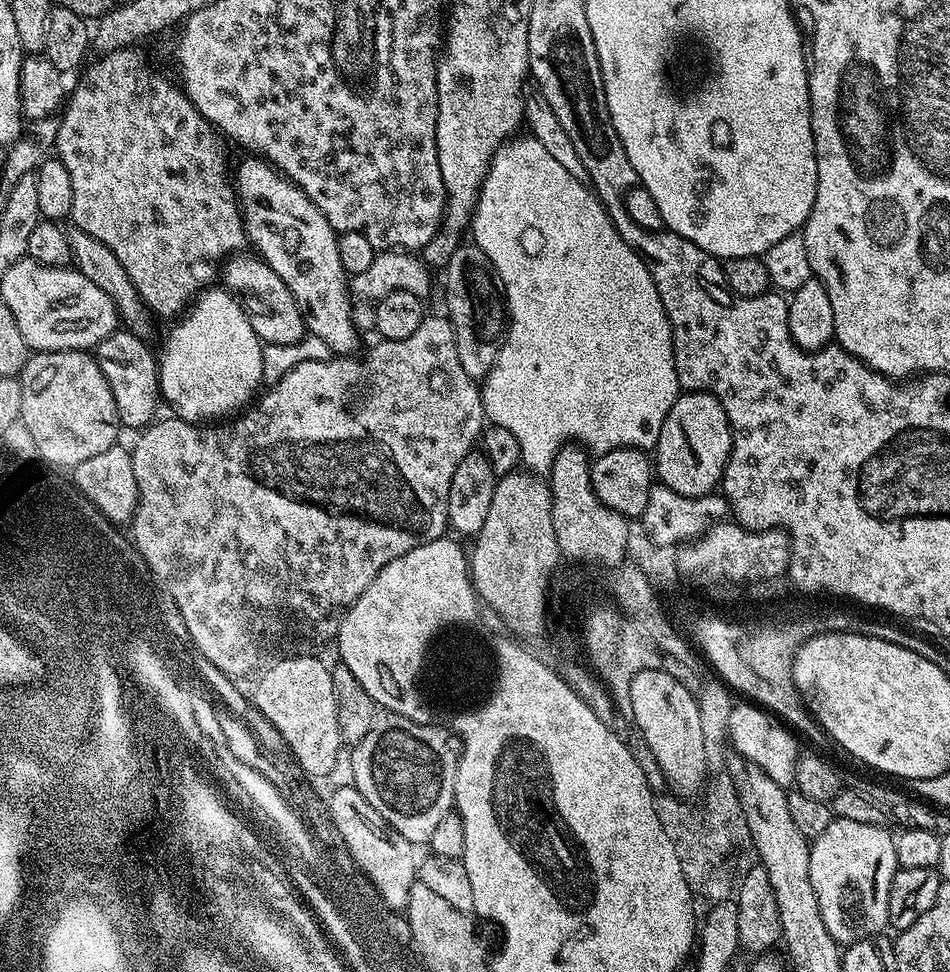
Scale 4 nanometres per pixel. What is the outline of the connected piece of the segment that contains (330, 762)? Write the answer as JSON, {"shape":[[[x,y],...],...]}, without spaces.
{"shape":[[[292,656],[289,660],[280,660],[276,665],[265,667],[259,673],[260,681],[256,684],[256,699],[254,705],[265,715],[278,730],[292,752],[293,758],[309,778],[323,778],[331,774],[341,759],[342,741],[338,726],[338,706],[334,694],[334,682],[329,665],[324,665],[316,656]]]}

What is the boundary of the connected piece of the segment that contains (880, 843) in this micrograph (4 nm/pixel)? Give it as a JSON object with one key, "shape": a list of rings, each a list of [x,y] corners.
{"shape":[[[834,818],[823,830],[820,837],[813,839],[810,844],[810,882],[814,886],[814,894],[818,894],[818,910],[822,910],[822,922],[826,922],[826,930],[836,939],[837,944],[847,946],[855,940],[871,940],[883,933],[889,927],[888,911],[890,910],[890,886],[894,882],[894,874],[897,870],[896,863],[896,841],[893,833],[887,832],[887,827],[878,824],[867,824],[866,822],[850,822]]]}

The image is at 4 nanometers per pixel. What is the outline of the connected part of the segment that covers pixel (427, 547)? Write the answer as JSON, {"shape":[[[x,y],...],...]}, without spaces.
{"shape":[[[448,539],[426,542],[410,550],[410,554],[394,558],[339,621],[340,629],[334,641],[334,647],[340,651],[339,663],[345,664],[350,674],[362,682],[362,690],[381,709],[392,714],[401,711],[399,698],[392,695],[407,693],[428,632],[448,620],[468,620],[468,616],[478,611],[469,557],[465,549],[463,552],[455,544],[455,539]]]}

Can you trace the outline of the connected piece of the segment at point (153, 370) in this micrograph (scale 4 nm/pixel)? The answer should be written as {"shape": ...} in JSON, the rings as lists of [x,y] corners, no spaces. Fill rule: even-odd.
{"shape":[[[117,330],[97,344],[94,349],[102,374],[114,394],[114,406],[118,410],[118,418],[125,429],[147,428],[157,419],[156,407],[162,404],[158,356],[148,347],[149,345],[139,340],[133,332]]]}

